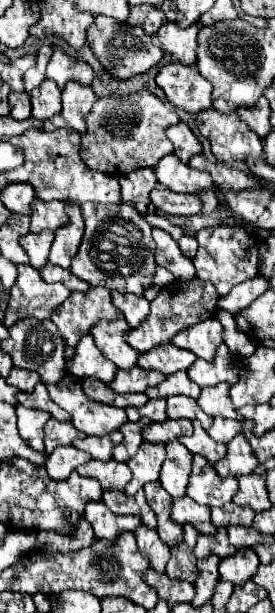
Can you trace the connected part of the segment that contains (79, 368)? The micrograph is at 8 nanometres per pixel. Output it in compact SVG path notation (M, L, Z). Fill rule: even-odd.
M84 335L82 343L78 343L78 347L76 347L74 359L68 363L68 371L80 379L94 377L104 383L110 383L114 379L118 367L112 361L108 361L102 355L102 351L98 351L92 335Z

